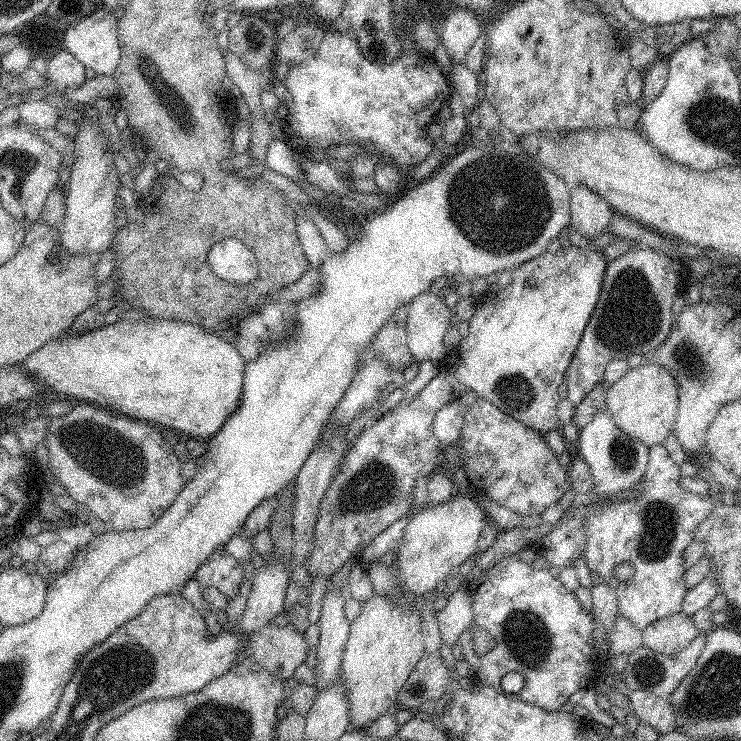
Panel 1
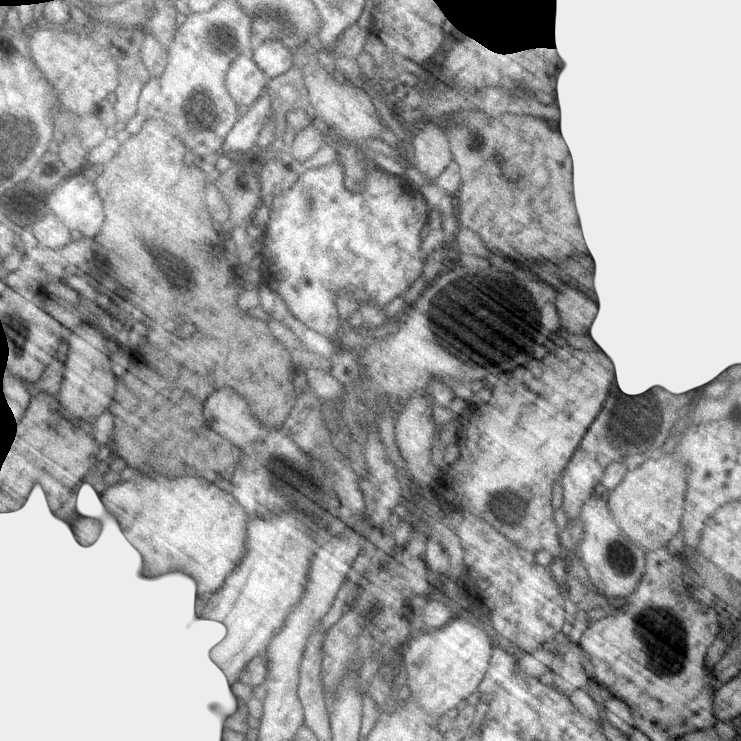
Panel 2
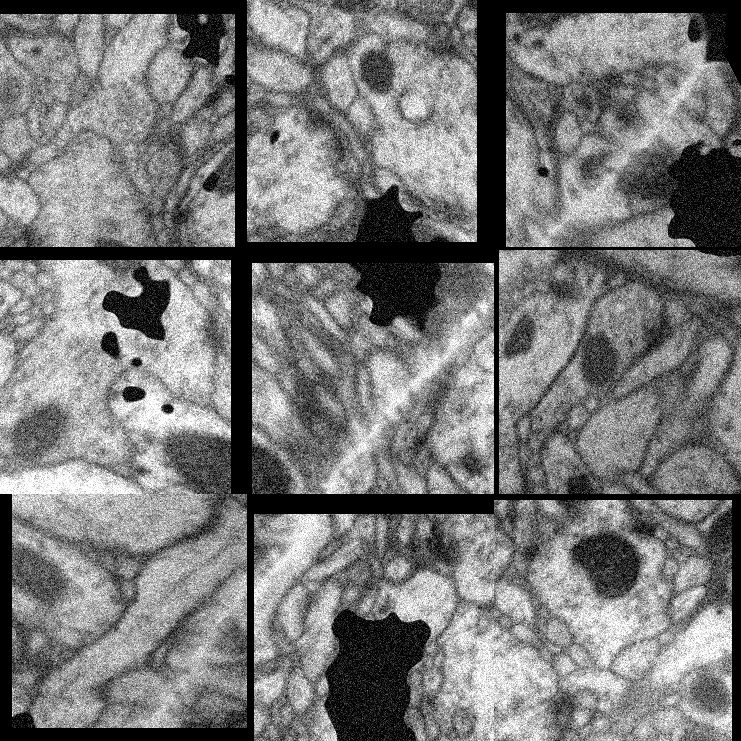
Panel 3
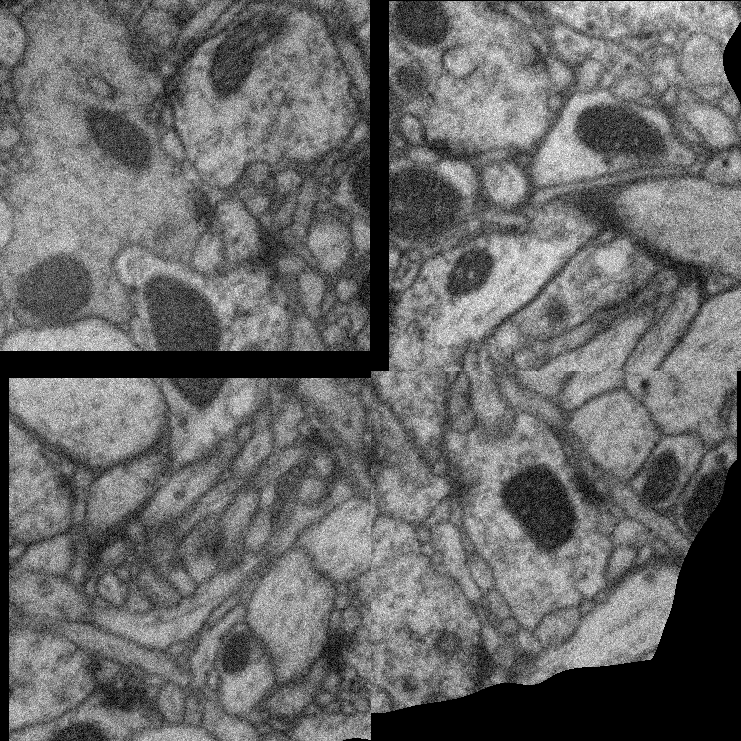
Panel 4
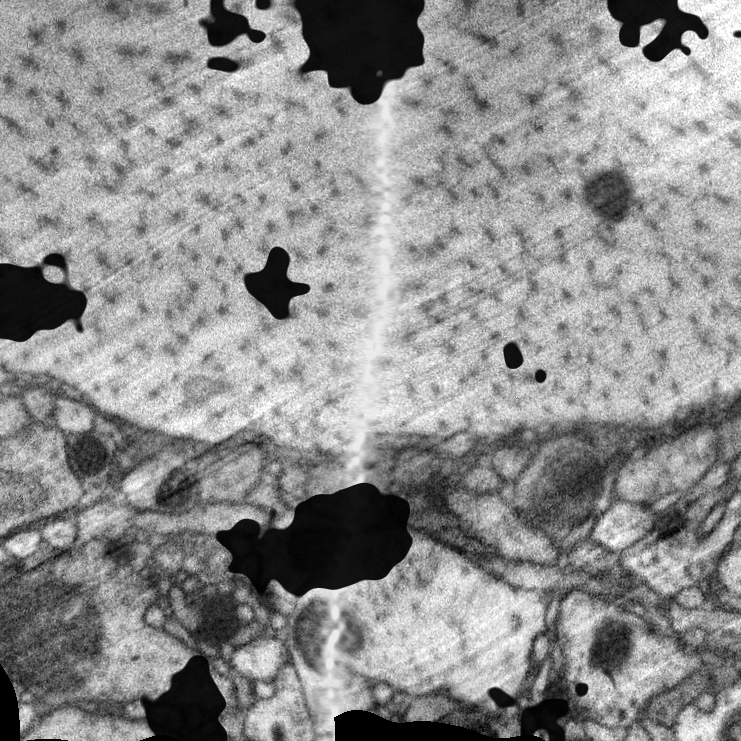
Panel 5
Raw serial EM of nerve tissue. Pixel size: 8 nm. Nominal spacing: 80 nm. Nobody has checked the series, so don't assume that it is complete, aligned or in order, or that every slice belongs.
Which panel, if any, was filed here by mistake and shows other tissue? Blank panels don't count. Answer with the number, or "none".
5

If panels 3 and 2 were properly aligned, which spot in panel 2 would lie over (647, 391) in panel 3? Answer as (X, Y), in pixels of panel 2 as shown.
(686, 444)

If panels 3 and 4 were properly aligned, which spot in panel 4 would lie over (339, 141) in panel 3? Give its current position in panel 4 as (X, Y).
(350, 63)

